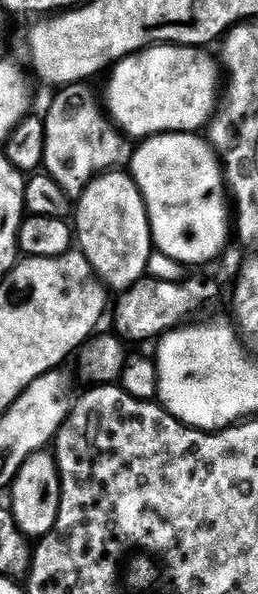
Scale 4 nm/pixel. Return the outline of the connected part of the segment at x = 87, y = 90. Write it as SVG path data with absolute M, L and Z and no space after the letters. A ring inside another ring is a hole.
M71 83L55 95L58 96L51 101L50 108L44 114L44 171L54 178L60 189L64 189L71 197L78 197L95 179L109 175L111 171L129 168L134 147L131 140L106 118L101 104L96 103L90 85Z

